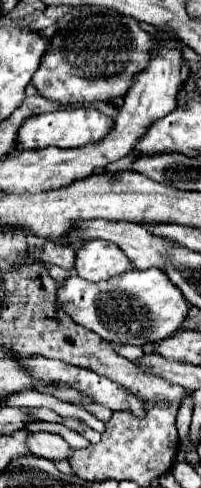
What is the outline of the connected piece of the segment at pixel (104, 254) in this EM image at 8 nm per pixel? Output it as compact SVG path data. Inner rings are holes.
M88 241L76 251L76 275L88 281L104 281L114 275L122 275L132 269L132 263L110 241Z

